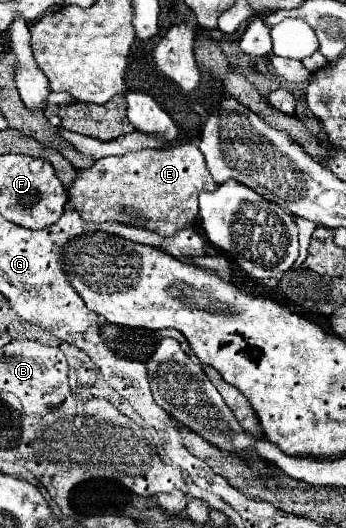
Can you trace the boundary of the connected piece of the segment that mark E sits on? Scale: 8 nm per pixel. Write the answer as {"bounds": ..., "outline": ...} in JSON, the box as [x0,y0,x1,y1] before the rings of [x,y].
{"bounds":[67,143,217,237],"outline":[[[195,143],[173,145],[165,149],[143,149],[131,151],[125,155],[103,157],[95,161],[87,169],[77,169],[77,177],[71,187],[67,187],[69,201],[75,205],[75,211],[89,223],[105,223],[105,221],[119,221],[125,225],[143,227],[149,231],[159,233],[161,237],[173,237],[181,229],[189,229],[197,221],[197,195],[201,191],[215,191],[217,183],[209,177],[205,169],[205,159]]]}

